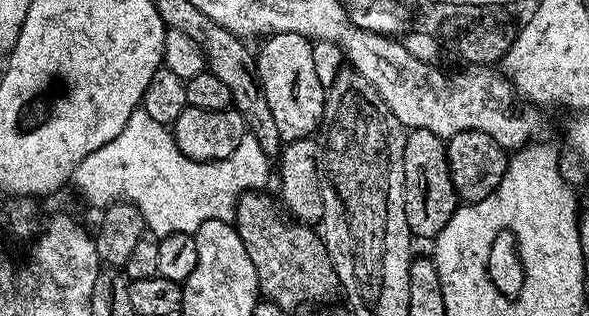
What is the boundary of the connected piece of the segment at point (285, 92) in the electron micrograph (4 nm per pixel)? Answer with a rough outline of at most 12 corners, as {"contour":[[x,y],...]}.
{"contour":[[274,32],[257,79],[282,141],[322,127],[326,85],[308,36]]}

